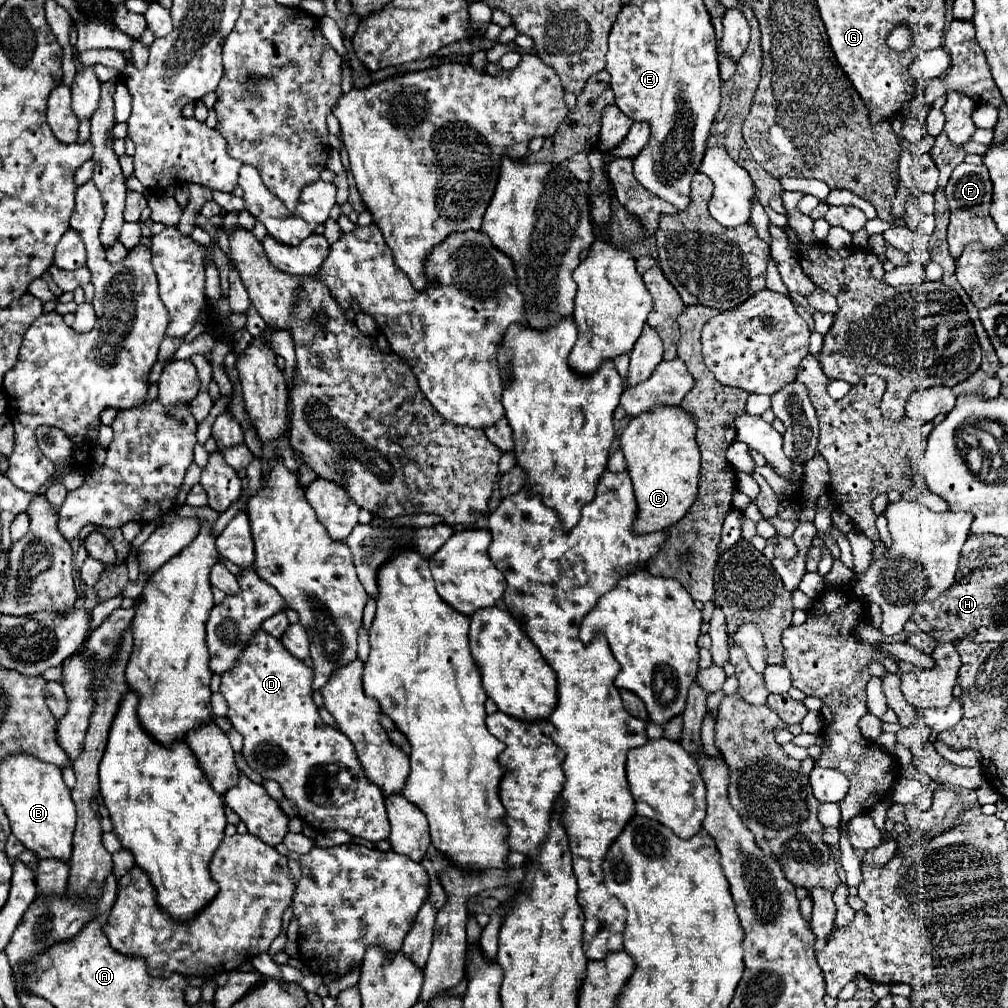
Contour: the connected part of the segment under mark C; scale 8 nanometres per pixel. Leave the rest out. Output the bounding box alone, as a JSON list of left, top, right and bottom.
[621,406,701,534]

